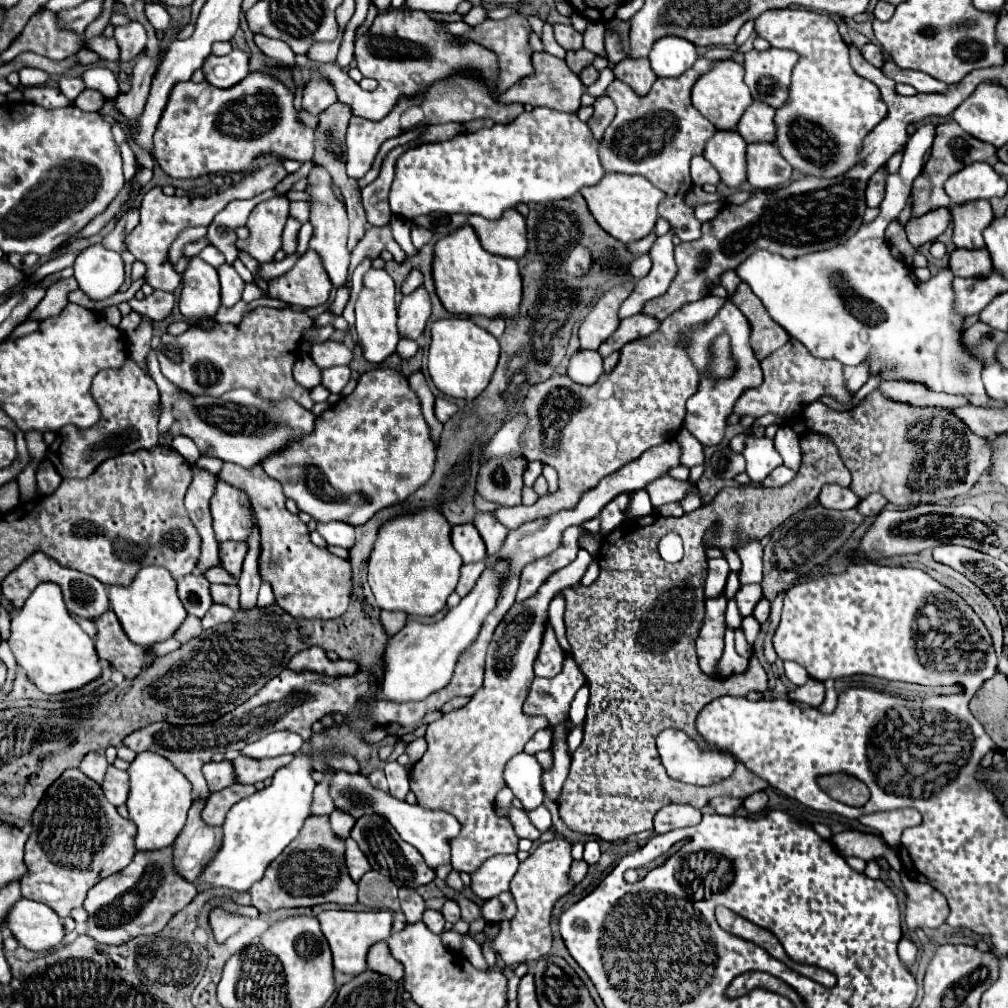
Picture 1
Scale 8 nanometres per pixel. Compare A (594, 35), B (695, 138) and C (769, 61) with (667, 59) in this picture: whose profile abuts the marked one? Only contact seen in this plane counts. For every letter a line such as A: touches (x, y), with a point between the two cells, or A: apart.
A: apart
B: touches (682, 72)
C: apart

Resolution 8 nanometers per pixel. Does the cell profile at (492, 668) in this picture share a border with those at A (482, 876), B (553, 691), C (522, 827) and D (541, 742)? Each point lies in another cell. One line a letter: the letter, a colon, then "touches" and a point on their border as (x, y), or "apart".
A: touches (490, 858)
B: touches (527, 713)
C: touches (514, 830)
D: touches (532, 736)

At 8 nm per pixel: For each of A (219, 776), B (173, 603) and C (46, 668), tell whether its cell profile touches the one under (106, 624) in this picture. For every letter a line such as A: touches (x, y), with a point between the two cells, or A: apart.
A: apart
B: touches (124, 631)
C: touches (96, 651)

